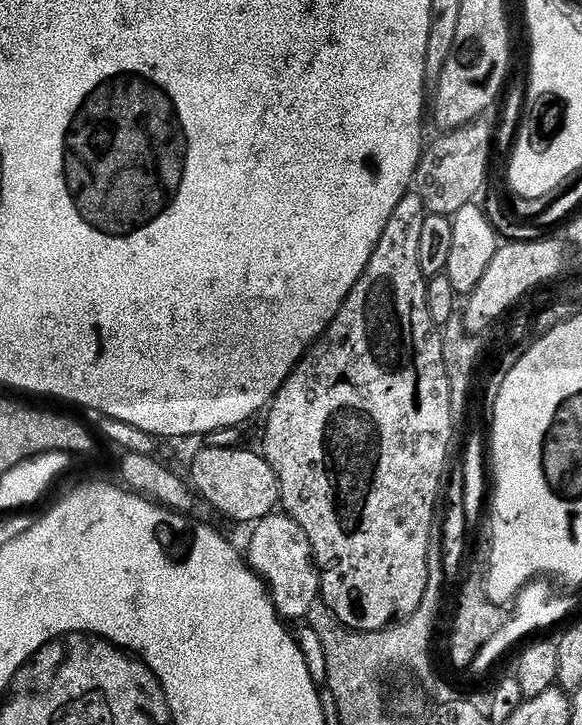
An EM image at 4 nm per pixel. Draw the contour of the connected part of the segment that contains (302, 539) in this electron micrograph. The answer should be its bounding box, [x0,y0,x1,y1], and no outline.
[246,512,320,620]

